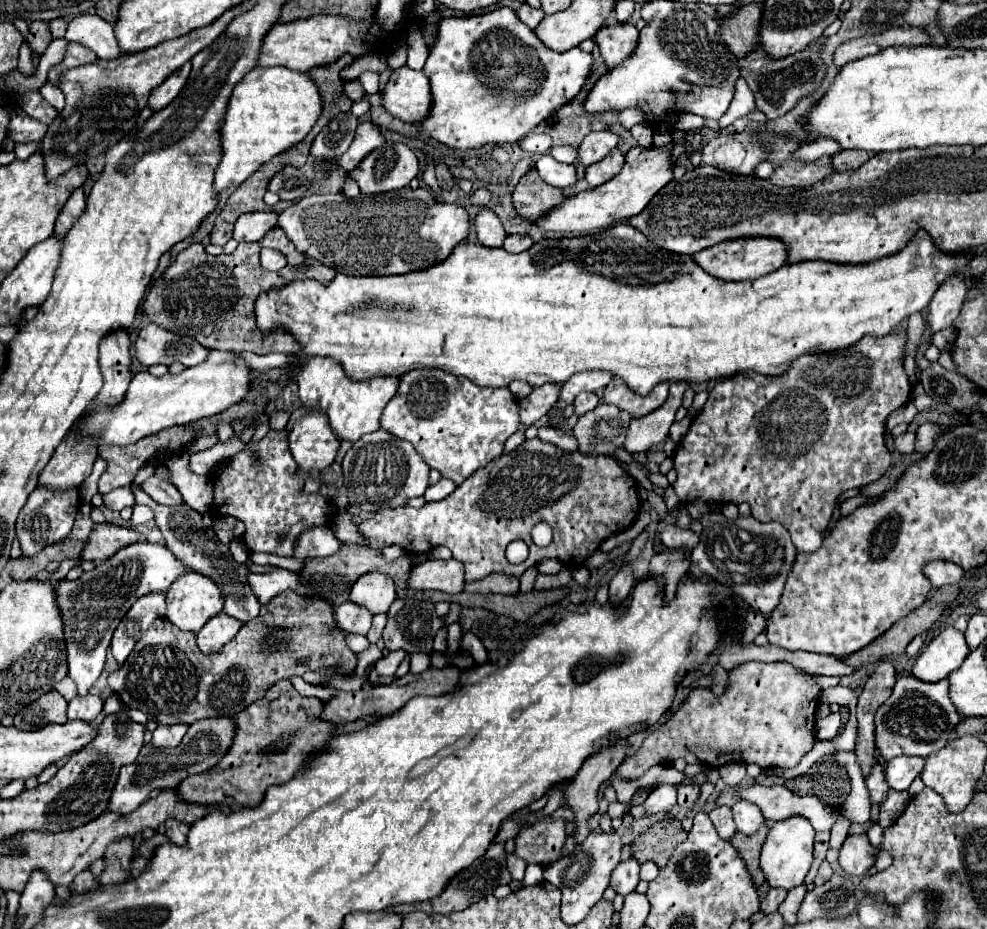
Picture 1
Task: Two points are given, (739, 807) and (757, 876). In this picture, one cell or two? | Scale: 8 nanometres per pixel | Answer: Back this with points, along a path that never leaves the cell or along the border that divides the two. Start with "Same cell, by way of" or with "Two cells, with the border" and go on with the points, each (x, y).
Two cells, with the border (738, 832), (745, 835), (752, 835), (755, 834), (763, 825), (767, 824)

